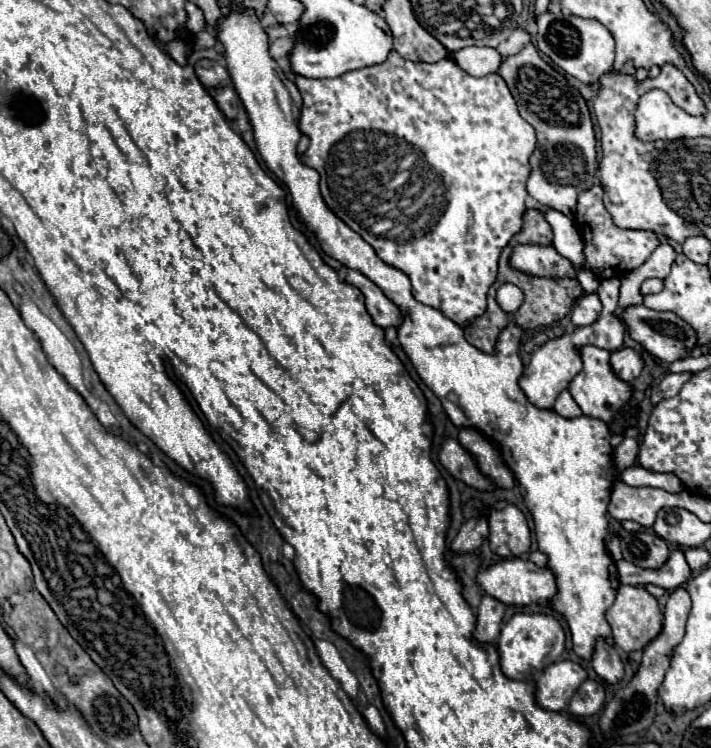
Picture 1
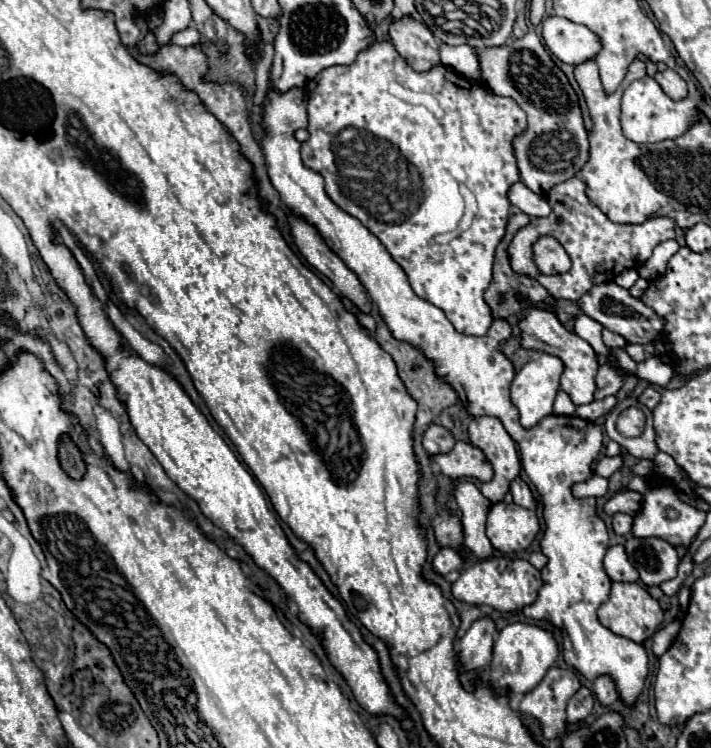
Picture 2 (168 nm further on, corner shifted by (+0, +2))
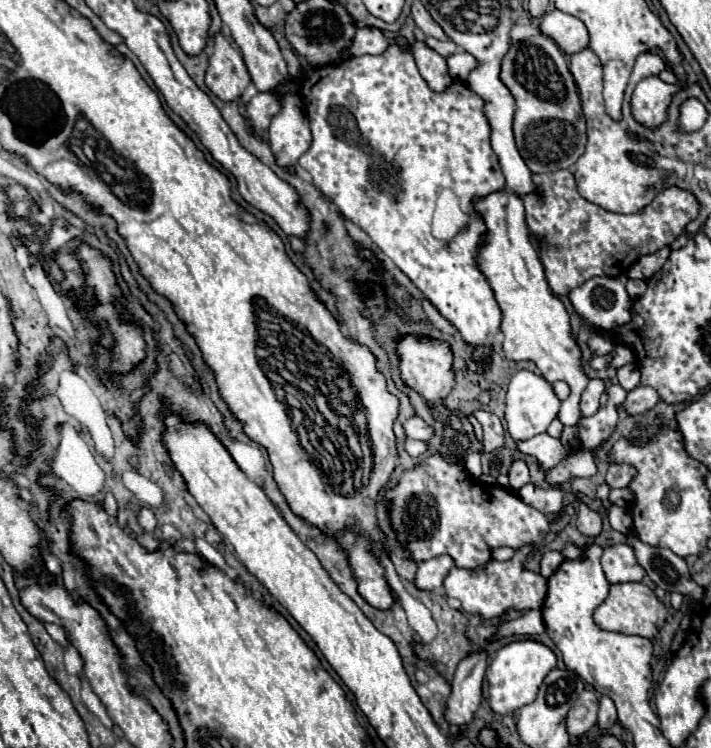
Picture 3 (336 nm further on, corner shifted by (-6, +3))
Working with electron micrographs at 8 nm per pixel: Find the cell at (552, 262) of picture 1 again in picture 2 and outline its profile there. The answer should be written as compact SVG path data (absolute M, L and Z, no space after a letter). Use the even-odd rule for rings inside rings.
M572 176L570 180L550 188L550 192L544 194L552 208L550 216L532 218L530 224L514 236L508 248L512 268L520 274L536 278L550 292L550 296L558 300L578 300L594 284L612 282L620 272L628 268L640 268L652 256L652 250L656 244L676 238L676 224L666 216L650 218L644 224L610 222L608 216L602 214L602 210L588 200L584 190L586 190L586 184L578 176ZM540 236L554 236L564 246L564 250L572 260L570 272L554 274L554 276L544 276L538 272L532 260L532 246Z

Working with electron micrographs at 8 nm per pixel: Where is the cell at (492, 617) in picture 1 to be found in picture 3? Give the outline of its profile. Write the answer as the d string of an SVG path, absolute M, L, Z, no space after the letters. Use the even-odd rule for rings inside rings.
M476 649L466 655L454 673L452 679L452 695L446 707L446 719L452 725L470 723L474 711L482 701L482 683L486 677L486 669L490 665L490 657L484 649Z

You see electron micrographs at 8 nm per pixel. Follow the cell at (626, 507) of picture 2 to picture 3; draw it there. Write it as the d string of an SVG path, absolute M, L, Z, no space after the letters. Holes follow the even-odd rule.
M580 505L580 511L578 511L578 529L586 535L598 535L600 529L602 529L602 515L598 511L592 511L584 505Z

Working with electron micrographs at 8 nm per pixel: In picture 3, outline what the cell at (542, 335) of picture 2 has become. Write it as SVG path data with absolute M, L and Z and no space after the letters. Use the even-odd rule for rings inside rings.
M498 191L484 199L474 199L474 205L484 215L488 227L478 253L478 267L486 275L502 311L504 351L508 359L532 359L548 381L564 381L570 385L572 395L580 397L590 383L584 371L584 355L562 301L548 289L538 249L528 239L522 199L514 193Z

